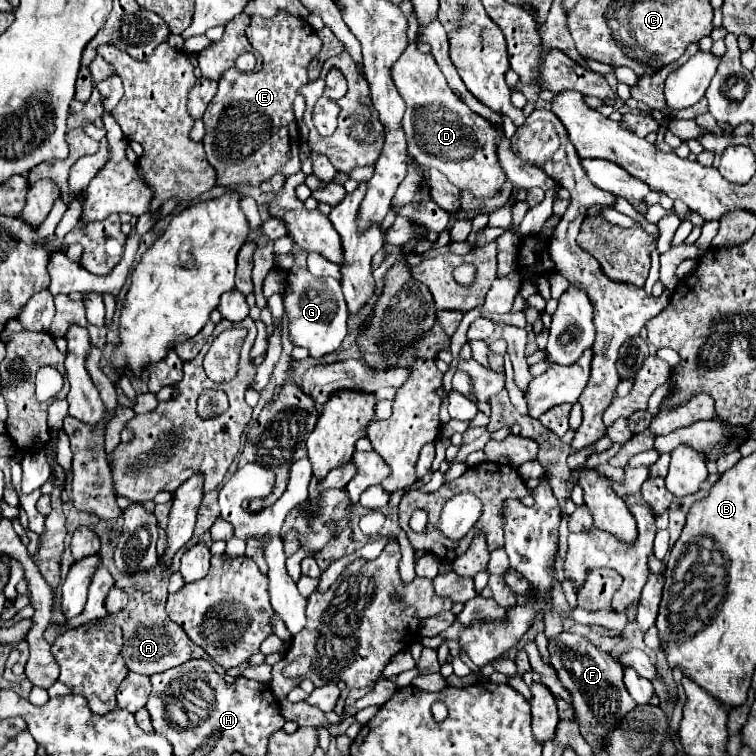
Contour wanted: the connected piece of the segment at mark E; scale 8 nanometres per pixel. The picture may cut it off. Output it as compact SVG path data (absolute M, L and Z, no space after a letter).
M278 13L274 19L264 19L254 15L246 29L246 35L250 45L264 59L260 73L242 73L236 67L228 69L224 77L220 77L218 93L208 103L208 111L204 113L204 123L206 123L204 151L206 151L208 163L216 167L218 185L224 185L224 187L234 187L238 183L260 185L262 181L270 179L276 173L290 177L300 171L300 159L298 159L300 133L298 133L298 125L294 123L296 119L294 119L292 103L294 103L294 97L298 95L298 89L308 81L306 77L308 63L322 49L322 41L316 35L316 31L308 25L308 21L292 17L288 13Z

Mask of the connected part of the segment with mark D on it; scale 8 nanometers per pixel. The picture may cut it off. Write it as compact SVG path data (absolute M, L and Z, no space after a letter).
M412 43L392 67L392 79L406 103L402 127L408 139L408 153L422 169L442 171L460 191L470 191L476 199L496 197L506 183L506 171L498 161L498 141L504 131L486 121L454 95L434 57L420 53Z

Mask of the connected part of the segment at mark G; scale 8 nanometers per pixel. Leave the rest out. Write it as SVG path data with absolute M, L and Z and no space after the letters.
M306 269L288 271L284 307L288 311L288 329L294 345L306 347L310 357L322 357L336 351L348 333L348 309L344 303L342 287L336 279L316 279Z

